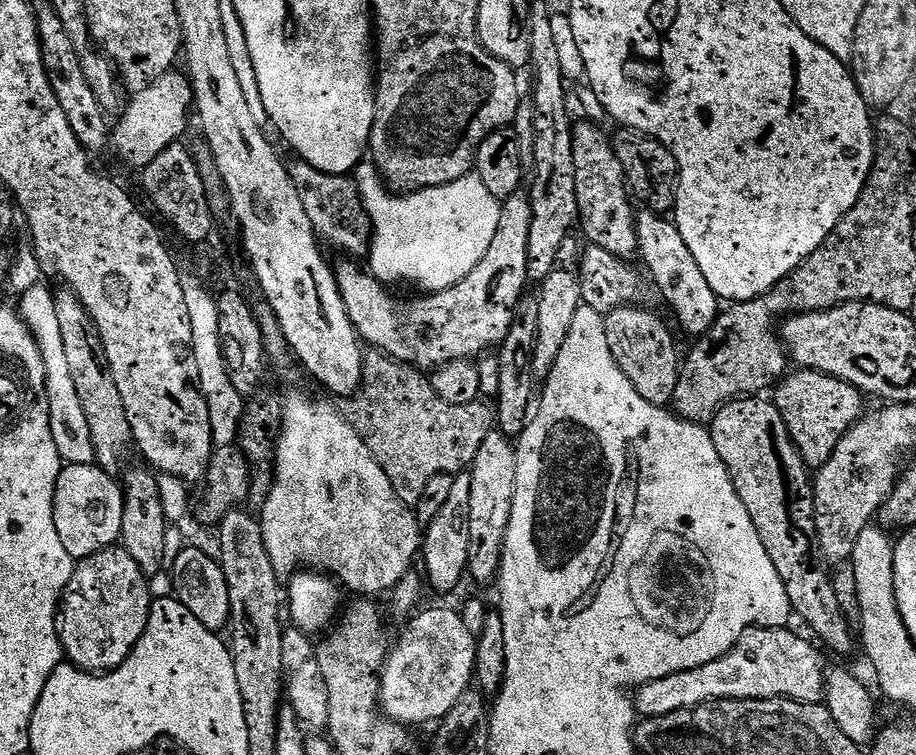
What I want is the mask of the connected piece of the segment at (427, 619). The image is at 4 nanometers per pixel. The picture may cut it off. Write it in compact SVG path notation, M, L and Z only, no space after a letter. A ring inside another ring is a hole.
M454 607L428 608L425 612L419 612L407 621L408 629L401 634L397 644L395 641L391 645L388 658L380 670L378 707L387 719L406 726L443 720L444 715L456 705L458 698L469 691L476 670L476 637L470 634L470 630L466 630L459 611Z

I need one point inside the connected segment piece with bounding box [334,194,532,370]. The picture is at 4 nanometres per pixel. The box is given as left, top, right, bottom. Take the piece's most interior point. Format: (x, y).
(474, 315)

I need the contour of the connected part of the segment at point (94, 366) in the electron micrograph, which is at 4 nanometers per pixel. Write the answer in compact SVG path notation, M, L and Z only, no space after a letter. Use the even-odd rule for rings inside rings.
M60 286L60 289L55 289L54 310L58 313L58 327L62 333L70 379L74 382L78 399L82 402L86 426L90 426L90 442L94 442L96 463L104 472L119 473L125 467L128 444L130 448L133 438L130 418L126 418L126 406L122 406L122 394L118 394L118 386L114 386L114 374L108 369L102 334L98 334L98 326L89 314L88 307L80 301L71 287Z

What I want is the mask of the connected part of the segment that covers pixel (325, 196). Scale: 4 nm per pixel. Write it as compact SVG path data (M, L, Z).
M299 158L293 161L288 164L288 173L294 182L294 190L298 190L298 198L302 198L302 207L306 210L306 218L310 218L313 232L325 245L328 243L344 252L340 254L352 258L367 257L372 243L372 224L368 221L355 179L323 172Z

